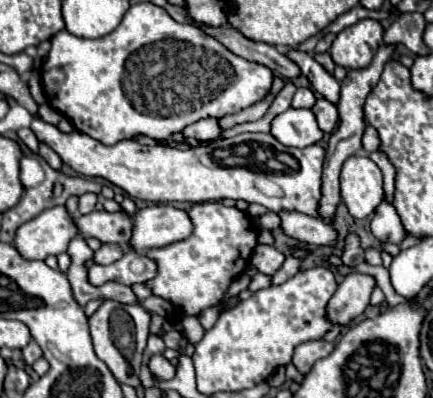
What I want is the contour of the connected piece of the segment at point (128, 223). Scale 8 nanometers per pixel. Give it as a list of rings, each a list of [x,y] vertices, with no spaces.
[[[93,211],[75,217],[81,237],[97,237],[101,243],[127,245],[133,235],[133,217],[125,211]]]

